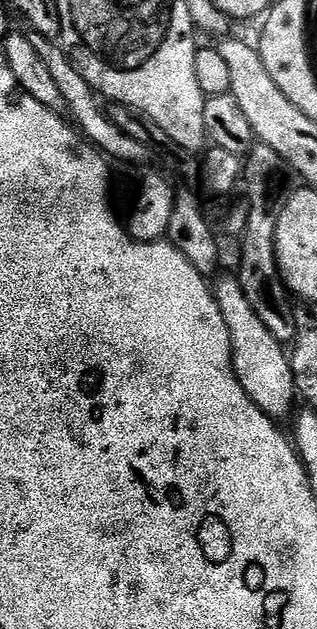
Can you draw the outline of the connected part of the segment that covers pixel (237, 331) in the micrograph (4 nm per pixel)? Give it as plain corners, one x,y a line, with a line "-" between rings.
235,276
224,277
214,285
216,302
226,319
226,331
230,331
232,340
232,370
236,372
236,381
242,383
242,391
252,402
273,419
291,418
294,413
292,404
297,404
296,380
292,374
292,363
285,346
266,328
266,323
258,319
246,291
242,291

